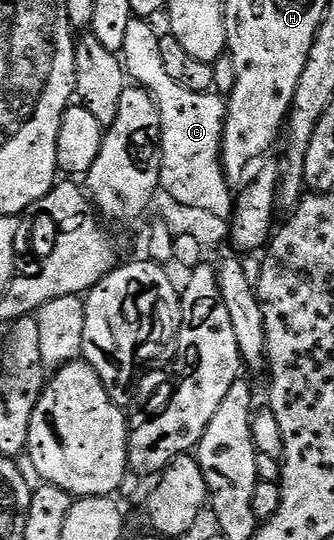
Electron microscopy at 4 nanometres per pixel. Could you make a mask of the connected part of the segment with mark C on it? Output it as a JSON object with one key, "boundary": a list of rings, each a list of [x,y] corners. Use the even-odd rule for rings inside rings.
{"boundary":[[[134,18],[126,30],[126,41],[120,53],[125,73],[155,98],[162,118],[163,160],[160,187],[180,204],[206,210],[209,217],[224,222],[234,215],[234,196],[228,193],[230,181],[224,175],[220,147],[224,141],[224,123],[228,106],[223,95],[215,91],[196,92],[178,85],[162,63],[160,36],[149,21]]]}

